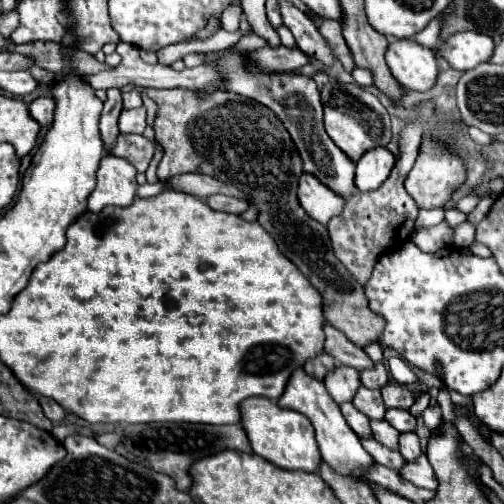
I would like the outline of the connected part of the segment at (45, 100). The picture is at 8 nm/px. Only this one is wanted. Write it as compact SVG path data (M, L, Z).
M43 96L35 99L28 106L32 118L40 124L40 126L50 126L52 118L54 118L54 100L50 96Z

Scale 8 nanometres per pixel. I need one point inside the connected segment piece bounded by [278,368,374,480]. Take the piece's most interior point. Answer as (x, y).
(341, 449)

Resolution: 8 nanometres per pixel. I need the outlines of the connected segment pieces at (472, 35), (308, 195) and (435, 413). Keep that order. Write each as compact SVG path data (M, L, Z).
M456 32L438 50L452 68L466 72L492 58L494 40L480 32Z
M306 172L298 180L298 200L308 216L320 220L322 224L328 224L330 218L338 216L344 208L344 200L338 194L328 190L320 180Z
M438 403L424 410L424 424L426 424L430 430L440 424L440 406Z

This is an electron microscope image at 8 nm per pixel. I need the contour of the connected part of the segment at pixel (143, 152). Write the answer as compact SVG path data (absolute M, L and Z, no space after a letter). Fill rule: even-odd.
M120 134L112 154L128 160L138 172L146 172L154 154L154 142L140 134Z

